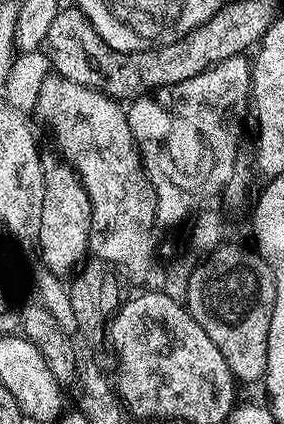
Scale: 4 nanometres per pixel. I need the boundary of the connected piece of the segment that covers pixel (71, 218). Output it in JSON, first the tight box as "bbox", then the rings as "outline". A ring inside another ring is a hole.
{"bbox":[37,161,90,276],"outline":[[[48,161],[44,172],[44,204],[37,253],[43,257],[42,265],[58,276],[67,276],[84,261],[86,245],[90,243],[90,198],[75,167],[66,161]]]}

